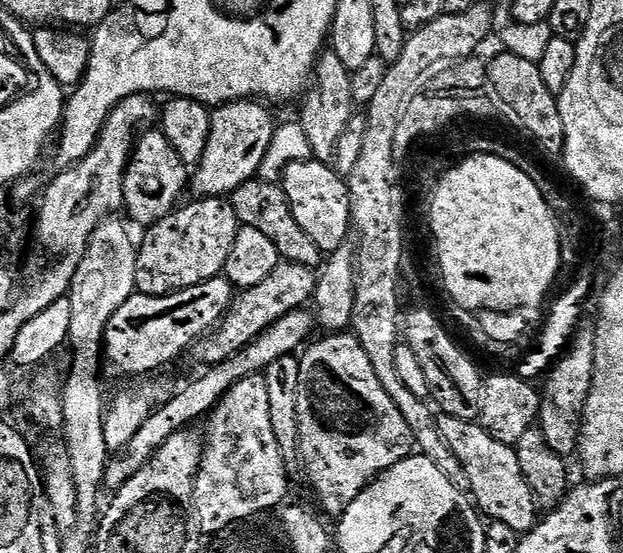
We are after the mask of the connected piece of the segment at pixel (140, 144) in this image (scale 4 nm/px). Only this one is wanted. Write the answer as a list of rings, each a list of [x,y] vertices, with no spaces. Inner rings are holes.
[[[159,130],[148,132],[137,139],[132,159],[128,162],[124,179],[124,208],[138,223],[151,226],[175,212],[181,203],[180,195],[190,184],[190,168],[178,158],[178,150]],[[180,200],[180,201],[179,201]]]

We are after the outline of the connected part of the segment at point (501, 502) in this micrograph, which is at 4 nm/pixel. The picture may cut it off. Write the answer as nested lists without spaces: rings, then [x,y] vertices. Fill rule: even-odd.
[[[441,415],[436,425],[446,446],[450,446],[458,462],[462,462],[464,472],[470,481],[470,489],[472,488],[473,492],[471,495],[474,497],[477,509],[489,521],[506,522],[506,526],[511,526],[522,534],[536,527],[538,501],[536,495],[532,493],[526,474],[522,474],[522,462],[518,462],[515,447],[498,442],[498,438],[494,438],[474,420]]]

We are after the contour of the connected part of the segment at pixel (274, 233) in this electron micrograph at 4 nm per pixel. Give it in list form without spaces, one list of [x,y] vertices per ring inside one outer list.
[[[262,179],[247,180],[230,194],[230,203],[234,206],[234,214],[246,228],[257,228],[278,246],[281,261],[298,262],[298,266],[310,266],[319,269],[322,264],[322,253],[318,242],[298,226],[298,218],[294,218],[290,202],[286,198],[280,184],[271,184]]]

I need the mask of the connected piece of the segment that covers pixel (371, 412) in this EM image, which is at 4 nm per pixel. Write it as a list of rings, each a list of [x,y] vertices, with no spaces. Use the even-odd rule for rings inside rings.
[[[330,334],[324,339],[309,343],[300,356],[302,375],[298,378],[298,456],[304,459],[308,480],[320,499],[319,507],[329,517],[339,518],[344,515],[350,502],[354,502],[360,491],[367,488],[377,476],[413,455],[414,441],[402,410],[398,410],[394,398],[390,398],[378,380],[374,362],[370,362],[370,354],[366,354],[360,339],[354,334]]]

